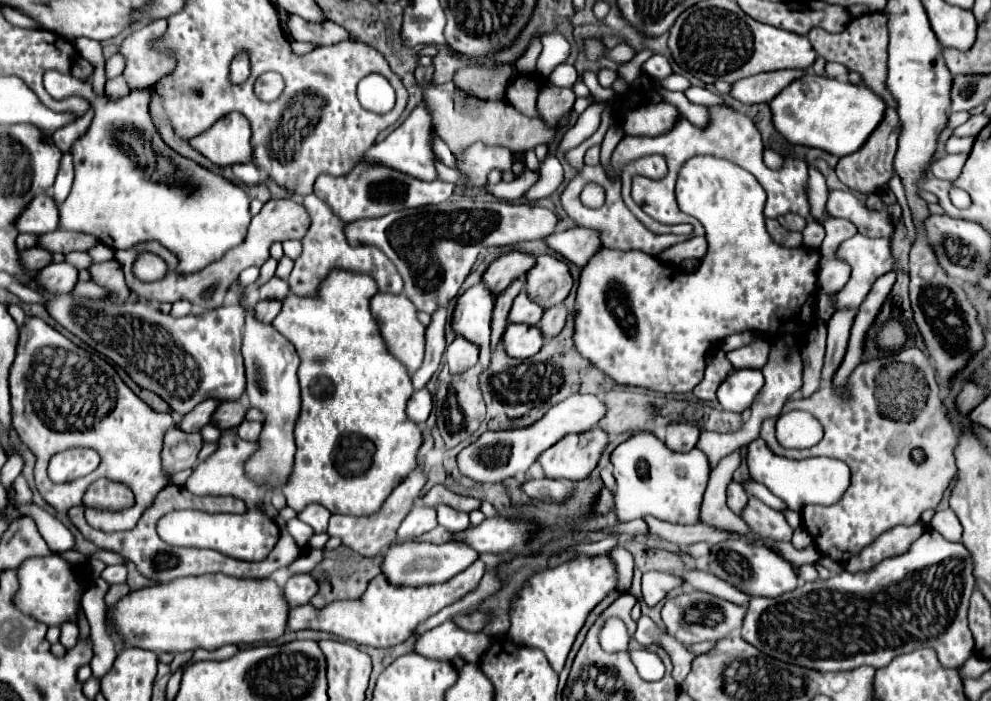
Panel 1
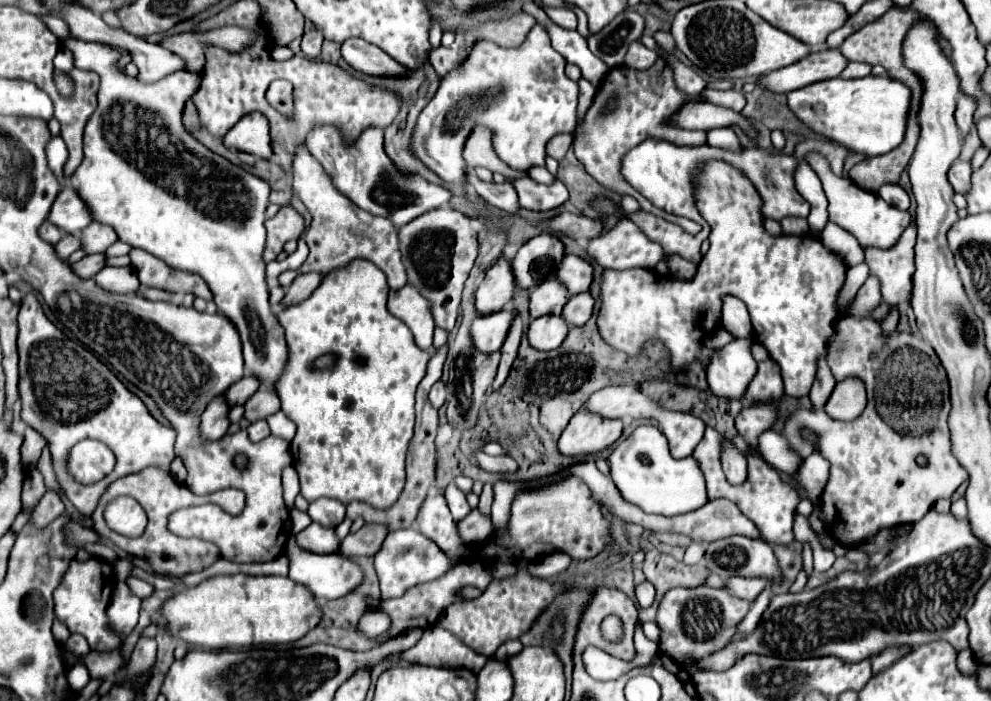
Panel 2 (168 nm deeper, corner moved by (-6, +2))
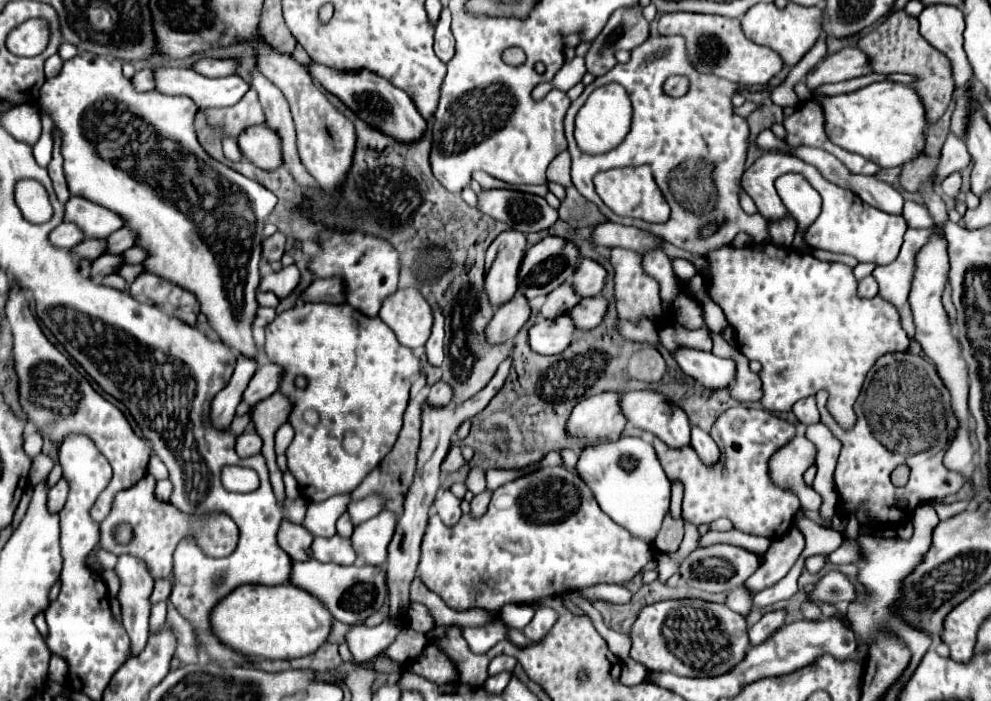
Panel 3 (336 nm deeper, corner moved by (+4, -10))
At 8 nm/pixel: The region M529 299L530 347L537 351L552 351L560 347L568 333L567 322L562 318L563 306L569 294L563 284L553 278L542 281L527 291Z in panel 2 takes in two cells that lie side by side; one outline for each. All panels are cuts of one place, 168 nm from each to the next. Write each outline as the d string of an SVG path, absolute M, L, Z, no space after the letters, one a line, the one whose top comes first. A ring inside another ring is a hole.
M553 278L542 281L527 291L530 319L544 315L562 316L563 306L568 303L569 294L563 284Z
M544 315L529 319L527 339L530 347L537 351L552 351L560 347L568 333L567 322L562 316Z

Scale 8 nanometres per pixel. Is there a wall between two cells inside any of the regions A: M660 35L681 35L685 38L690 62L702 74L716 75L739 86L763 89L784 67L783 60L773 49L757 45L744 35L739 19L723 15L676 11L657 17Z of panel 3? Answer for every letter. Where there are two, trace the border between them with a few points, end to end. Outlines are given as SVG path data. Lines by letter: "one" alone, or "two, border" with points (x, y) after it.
A: one

